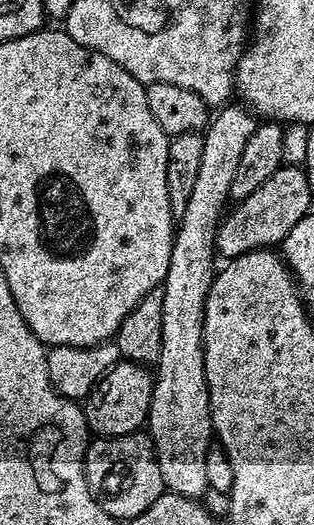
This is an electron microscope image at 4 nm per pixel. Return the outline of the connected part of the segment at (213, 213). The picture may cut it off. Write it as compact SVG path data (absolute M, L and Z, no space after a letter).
M233 103L222 107L218 111L222 112L218 116L216 113L204 129L199 174L195 174L191 198L187 198L187 207L175 224L171 262L163 285L163 350L155 366L153 397L147 421L147 431L153 439L153 449L159 470L163 470L166 489L194 498L204 497L204 492L210 491L205 459L215 440L205 377L203 318L207 294L215 275L213 260L217 248L217 227L226 215L231 182L235 179L243 149L259 123L258 117L248 108Z

